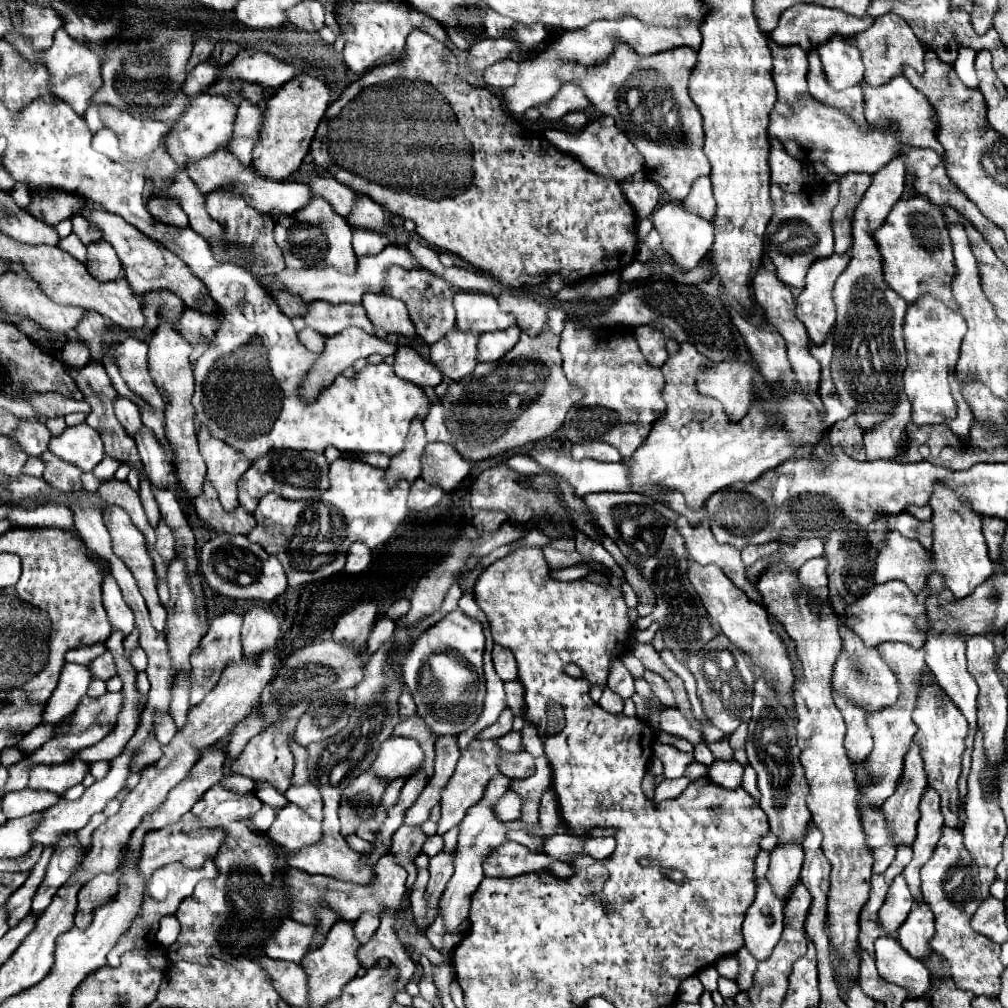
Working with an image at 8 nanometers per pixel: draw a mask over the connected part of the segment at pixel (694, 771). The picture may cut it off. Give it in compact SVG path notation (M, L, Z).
M697 761L689 763L689 765L687 765L687 771L685 771L685 775L687 775L691 781L695 781L695 779L699 779L699 777L705 777L705 773L707 773L707 765L701 765L701 763L697 763Z

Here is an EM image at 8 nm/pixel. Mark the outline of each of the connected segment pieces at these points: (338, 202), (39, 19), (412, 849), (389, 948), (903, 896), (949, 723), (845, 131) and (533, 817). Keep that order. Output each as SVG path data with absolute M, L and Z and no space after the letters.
M311 177L309 181L311 193L321 195L325 201L331 203L331 207L341 215L349 217L353 205L355 205L355 191L343 183L339 183L333 177Z
M25 3L21 11L23 23L25 23L25 33L31 37L33 47L37 51L45 51L53 43L55 31L61 27L61 19L55 9L47 5L33 5Z
M401 825L397 833L393 833L391 841L391 853L397 857L397 863L407 869L407 893L405 895L405 904L409 903L411 889L415 883L418 870L415 869L414 859L421 853L421 847L425 843L427 835L421 831L419 825Z
M383 913L381 925L375 931L373 939L359 949L359 961L369 969L375 963L375 957L389 957L397 963L397 969L401 969L401 981L395 985L397 991L405 989L405 983L415 973L415 963L405 955L405 949L397 937L395 921L389 913Z
M897 875L893 879L893 885L889 887L883 907L879 909L879 921L881 921L883 933L897 931L903 925L903 921L907 919L913 905L915 905L915 897L911 895L911 891L907 887L905 877Z
M931 675L921 677L921 689L919 689L919 701L913 713L913 721L919 727L913 741L921 749L921 757L925 761L927 781L931 787L935 787L941 795L941 813L945 817L945 825L957 827L959 825L959 775L961 775L961 755L965 751L965 737L967 737L967 721L961 715L961 711L953 705L949 697L945 697L943 689L931 681Z
M769 43L773 57L773 81L777 87L777 103L771 111L769 119L769 137L777 139L783 149L797 161L805 165L821 163L825 165L837 179L851 171L877 173L883 165L887 165L901 149L899 129L895 125L879 127L869 125L861 129L857 121L831 105L815 101L807 91L807 51L797 45L781 47Z
M545 755L537 757L537 771L535 771L535 775L531 775L527 779L513 779L511 789L527 799L527 803L523 807L523 817L521 817L527 825L535 825L537 823L539 797L543 795L543 791L549 785L551 785L551 769L549 769L549 761L547 761Z

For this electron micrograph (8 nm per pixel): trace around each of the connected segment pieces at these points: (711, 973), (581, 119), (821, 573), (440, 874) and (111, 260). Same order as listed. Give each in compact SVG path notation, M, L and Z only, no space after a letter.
M715 967L703 969L697 977L699 977L699 981L703 983L703 987L705 987L707 991L715 991L715 989L717 989L717 979L719 979L719 973L717 973L717 969L715 969Z
M573 111L573 113L567 113L567 115L563 117L563 121L565 121L569 127L579 129L579 127L583 127L583 125L587 123L587 115L581 113L581 111Z
M817 557L817 559L811 559L805 565L801 565L801 569L797 571L801 585L805 585L807 589L825 587L827 585L827 565L829 565L829 561L825 557Z
M441 851L435 857L429 859L429 885L427 885L427 897L429 897L429 907L427 907L427 925L433 921L437 913L437 901L453 875L453 861L455 861L455 851Z
M99 239L87 245L87 271L97 281L115 281L121 277L121 261L107 241Z

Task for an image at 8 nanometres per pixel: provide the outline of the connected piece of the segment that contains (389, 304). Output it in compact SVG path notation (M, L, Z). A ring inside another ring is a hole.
M365 293L363 307L373 325L379 325L385 333L397 333L405 337L415 337L415 327L407 315L405 303L397 301L385 293Z

